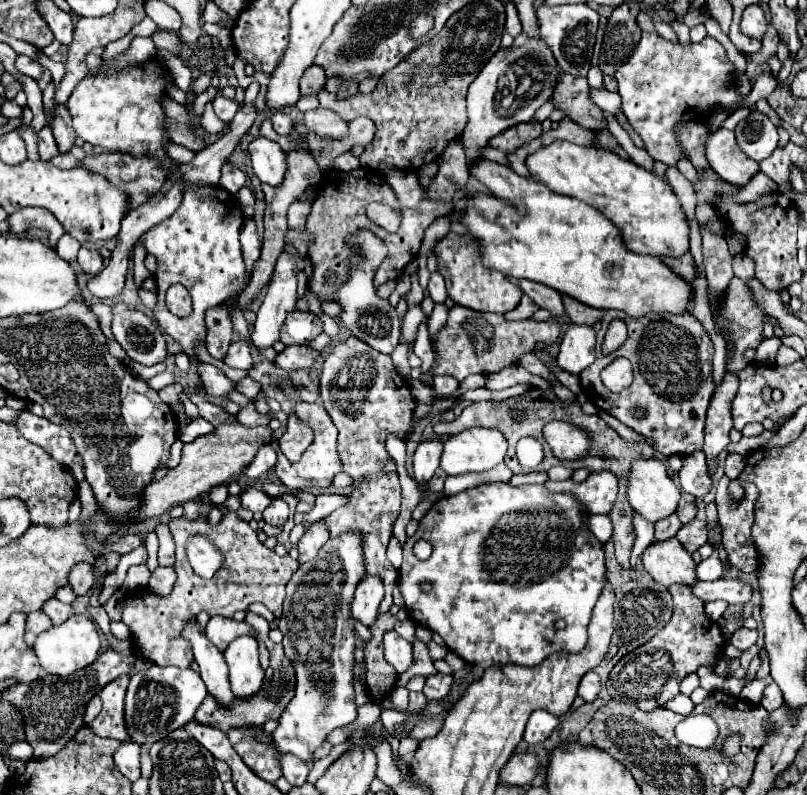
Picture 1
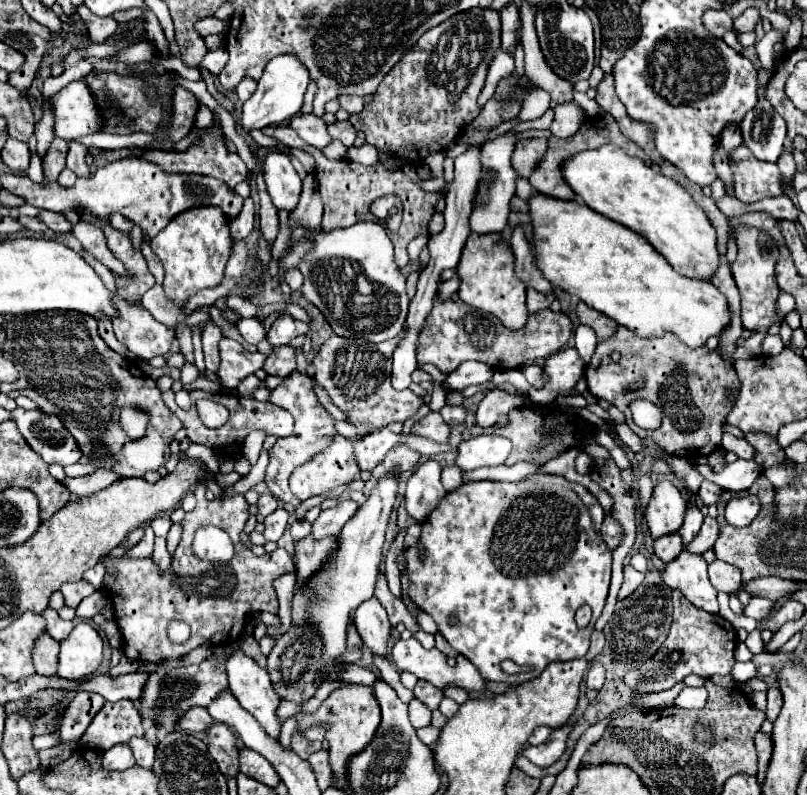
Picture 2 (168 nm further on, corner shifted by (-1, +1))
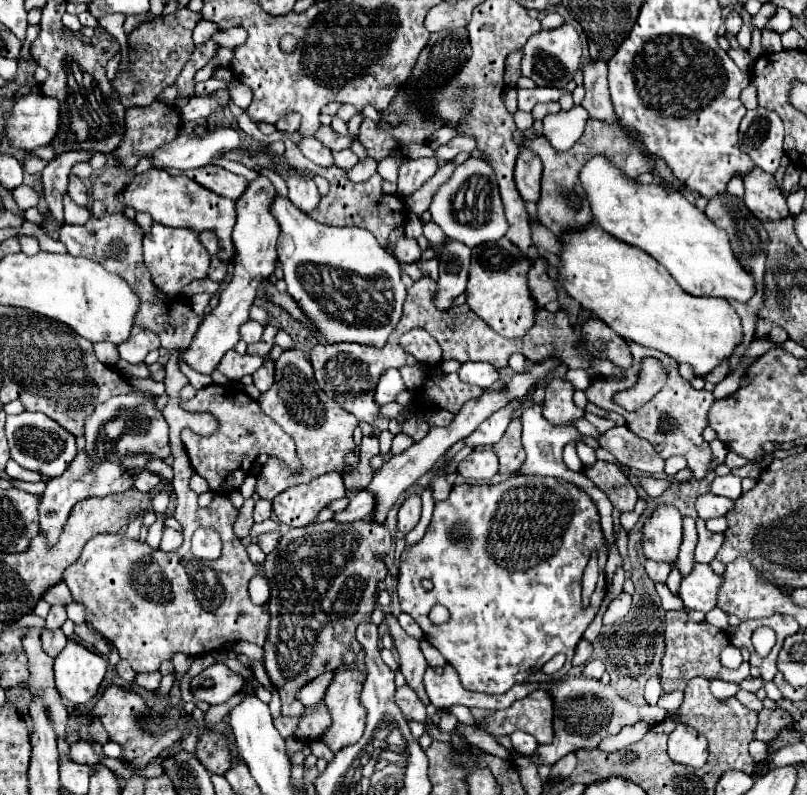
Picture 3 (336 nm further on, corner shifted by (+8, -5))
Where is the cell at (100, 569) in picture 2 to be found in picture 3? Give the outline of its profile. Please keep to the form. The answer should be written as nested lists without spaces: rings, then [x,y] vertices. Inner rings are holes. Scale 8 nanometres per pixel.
[[[72,602],[66,606],[68,619],[75,624],[85,623],[85,607],[81,603]]]

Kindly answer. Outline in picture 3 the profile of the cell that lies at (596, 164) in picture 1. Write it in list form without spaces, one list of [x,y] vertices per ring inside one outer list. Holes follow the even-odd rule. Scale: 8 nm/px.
[[[593,157],[585,163],[581,185],[589,195],[599,227],[615,239],[649,253],[689,295],[723,297],[741,303],[747,303],[755,295],[755,279],[733,255],[727,233],[681,193],[667,191],[657,183],[639,185],[603,157]]]

